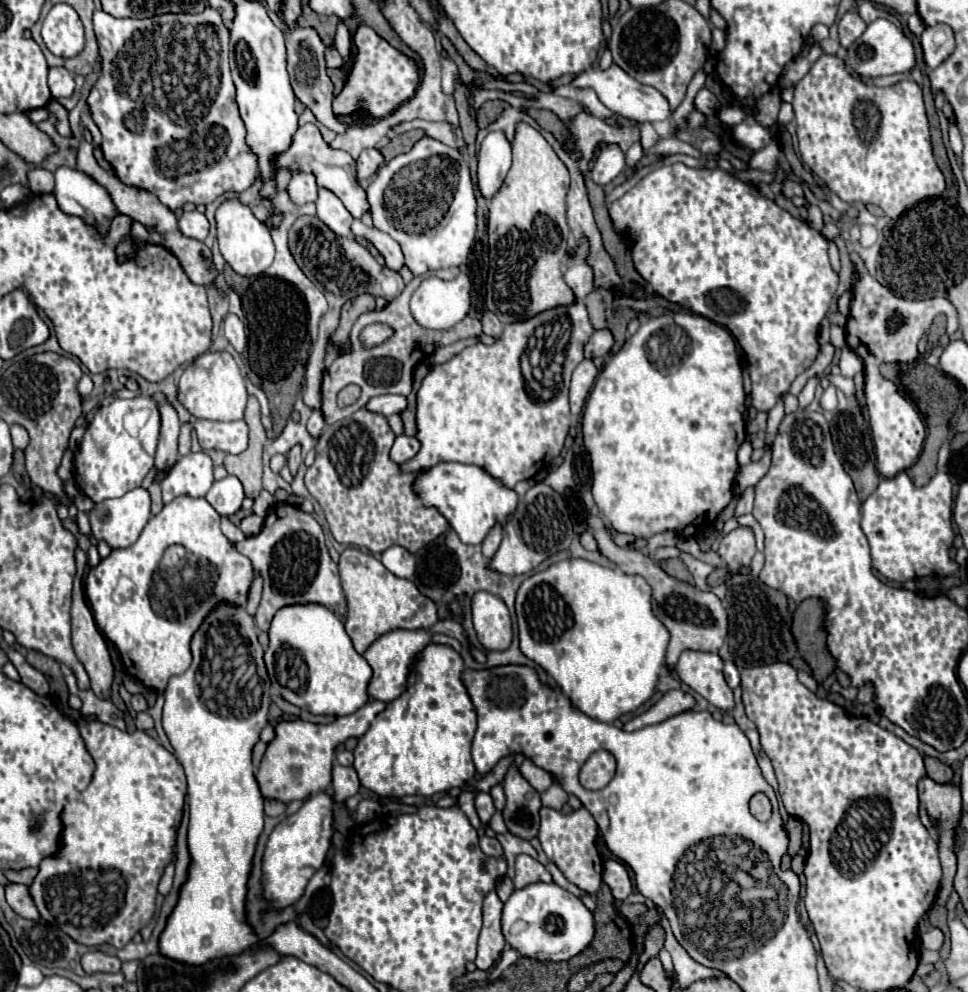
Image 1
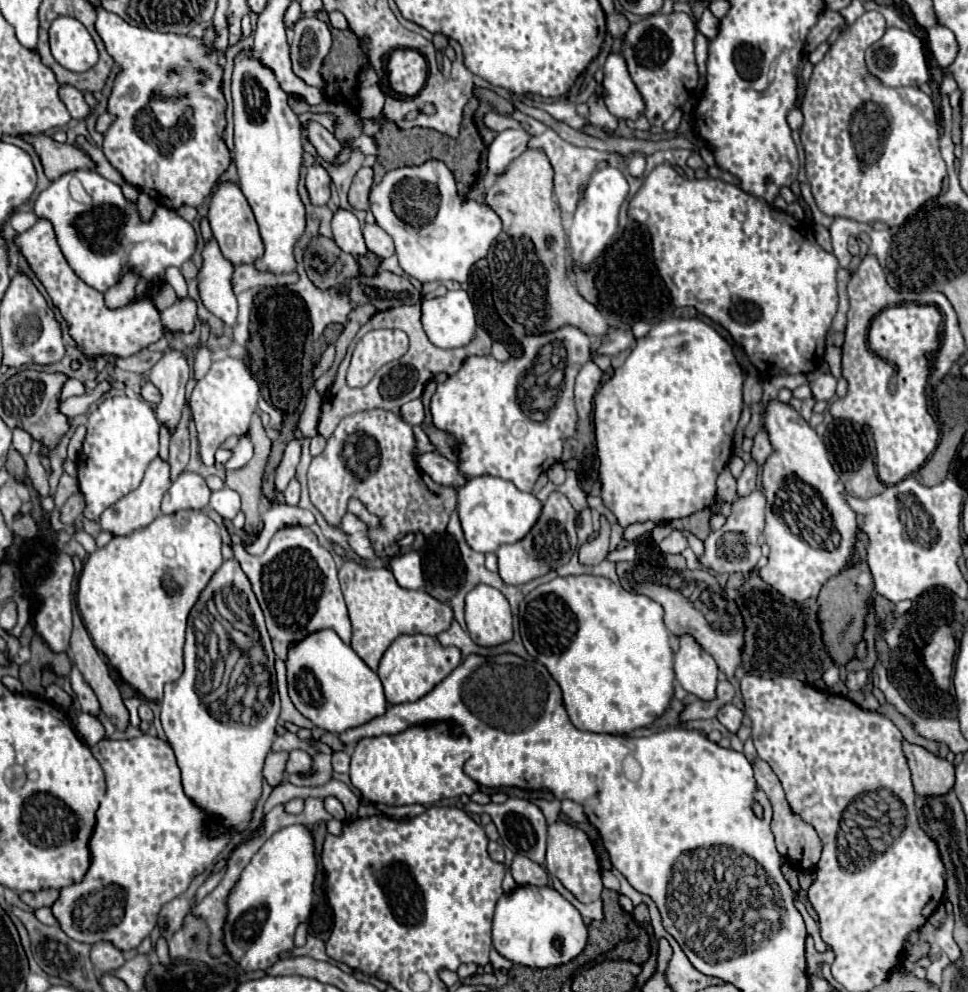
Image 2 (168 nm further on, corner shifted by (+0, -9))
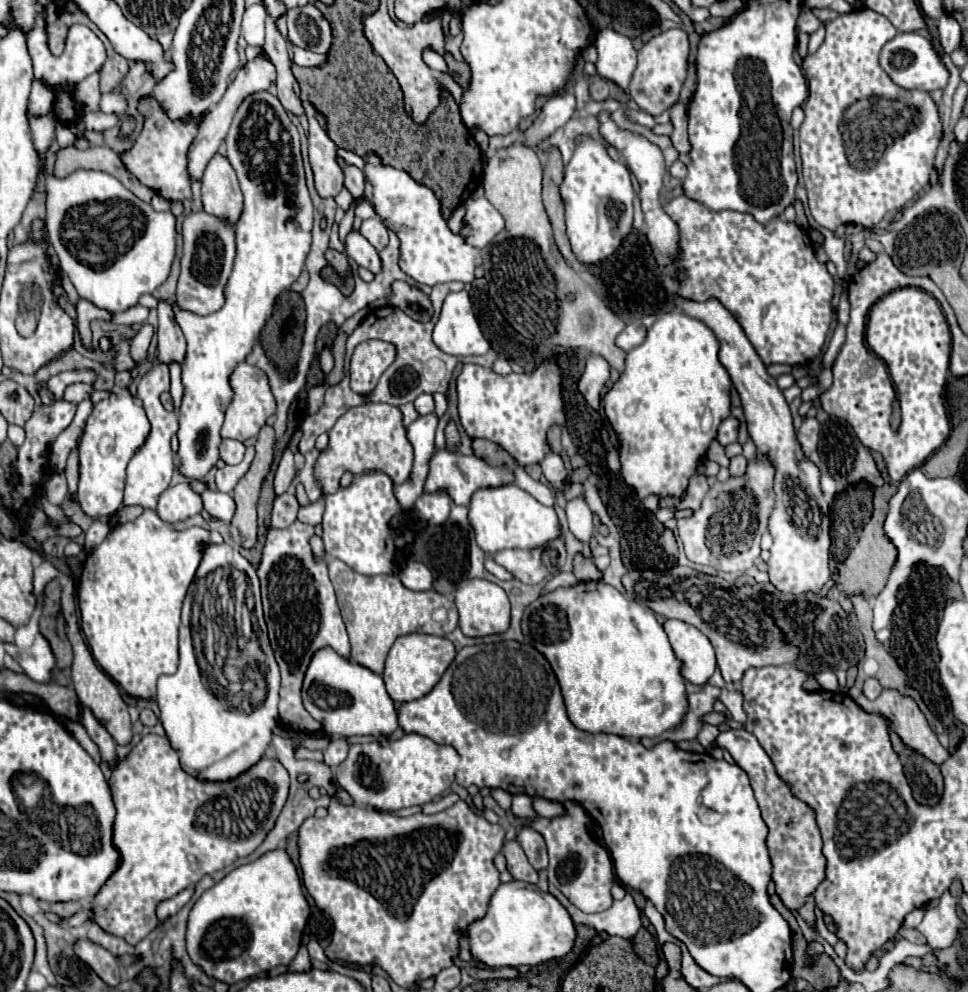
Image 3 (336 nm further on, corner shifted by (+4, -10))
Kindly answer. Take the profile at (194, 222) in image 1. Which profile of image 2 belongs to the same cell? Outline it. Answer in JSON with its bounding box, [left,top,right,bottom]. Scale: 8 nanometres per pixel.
[33,169,197,291]

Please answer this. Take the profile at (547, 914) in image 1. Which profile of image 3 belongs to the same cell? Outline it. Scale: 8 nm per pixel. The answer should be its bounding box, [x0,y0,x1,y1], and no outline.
[463,882,575,966]

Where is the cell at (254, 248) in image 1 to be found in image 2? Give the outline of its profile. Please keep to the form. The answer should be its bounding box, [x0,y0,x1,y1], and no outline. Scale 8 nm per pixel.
[209,183,263,267]

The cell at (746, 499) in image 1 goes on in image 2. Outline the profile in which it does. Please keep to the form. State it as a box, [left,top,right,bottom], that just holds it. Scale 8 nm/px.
[737,461,759,497]

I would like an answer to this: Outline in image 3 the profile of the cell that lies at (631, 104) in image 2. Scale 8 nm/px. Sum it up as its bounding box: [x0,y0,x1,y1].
[594,28,637,90]

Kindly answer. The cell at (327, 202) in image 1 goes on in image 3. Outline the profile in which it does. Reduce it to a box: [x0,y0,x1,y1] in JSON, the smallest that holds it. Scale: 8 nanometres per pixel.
[345,230,381,274]

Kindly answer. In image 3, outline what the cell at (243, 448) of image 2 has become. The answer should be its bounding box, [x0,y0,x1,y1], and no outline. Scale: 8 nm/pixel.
[215,440,255,492]

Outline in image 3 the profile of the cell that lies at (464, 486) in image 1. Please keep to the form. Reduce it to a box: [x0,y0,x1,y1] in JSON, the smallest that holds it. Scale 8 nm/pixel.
[469,484,563,554]

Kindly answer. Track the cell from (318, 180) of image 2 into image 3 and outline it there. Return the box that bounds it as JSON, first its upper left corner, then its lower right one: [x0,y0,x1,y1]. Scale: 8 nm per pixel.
[303,102,345,198]

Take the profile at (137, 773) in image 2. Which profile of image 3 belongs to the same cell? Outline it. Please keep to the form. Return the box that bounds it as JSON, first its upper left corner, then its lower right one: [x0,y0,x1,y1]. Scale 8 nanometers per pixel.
[93,734,289,944]

